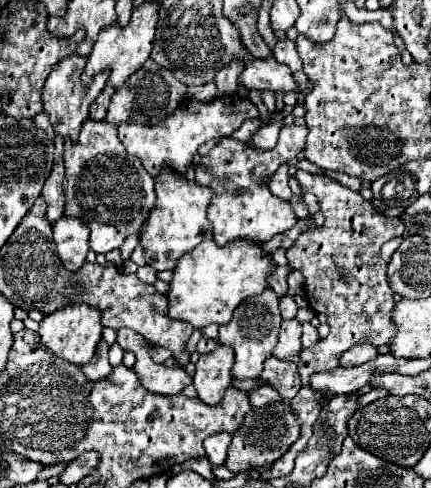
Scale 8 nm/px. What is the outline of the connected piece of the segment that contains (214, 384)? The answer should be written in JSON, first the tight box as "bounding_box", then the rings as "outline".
{"bounding_box":[193,345,233,405],"outline":[[[219,345],[215,351],[199,355],[195,365],[193,385],[199,393],[199,399],[207,405],[217,405],[225,389],[231,385],[231,367],[233,367],[233,353],[231,349]]]}

